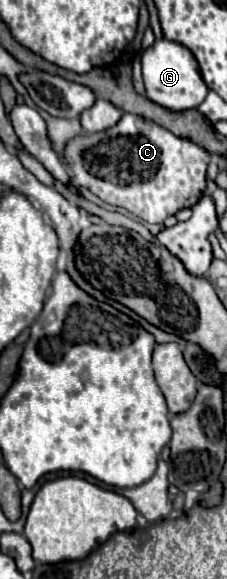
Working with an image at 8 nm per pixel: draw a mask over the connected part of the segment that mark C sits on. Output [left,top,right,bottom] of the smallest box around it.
[64,113,210,223]

